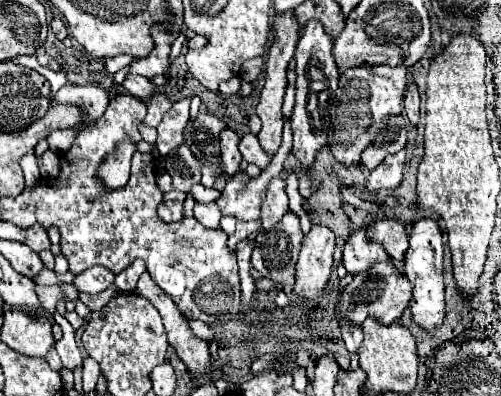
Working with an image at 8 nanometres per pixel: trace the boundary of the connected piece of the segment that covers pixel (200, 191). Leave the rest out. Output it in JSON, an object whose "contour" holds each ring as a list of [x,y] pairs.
{"contour":[[[199,183],[199,185],[193,187],[191,195],[197,199],[197,203],[213,203],[213,201],[217,199],[219,191],[217,191],[217,189],[207,189],[207,187],[203,187],[203,185]]]}

